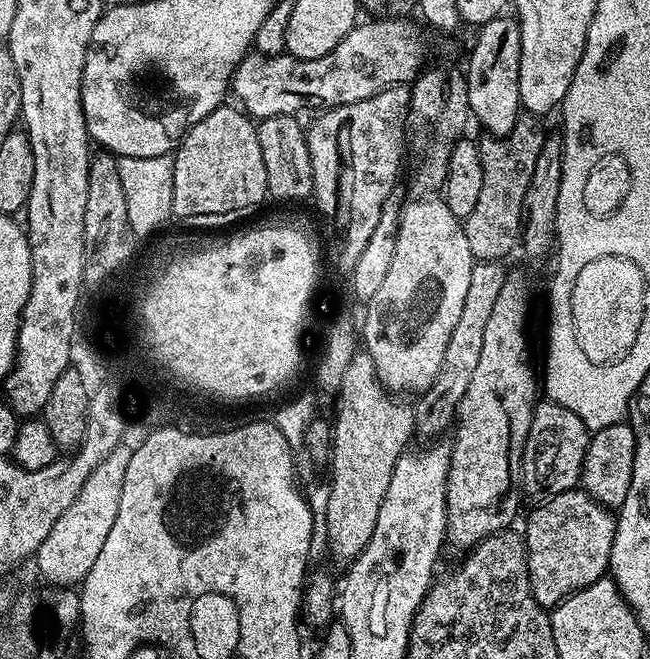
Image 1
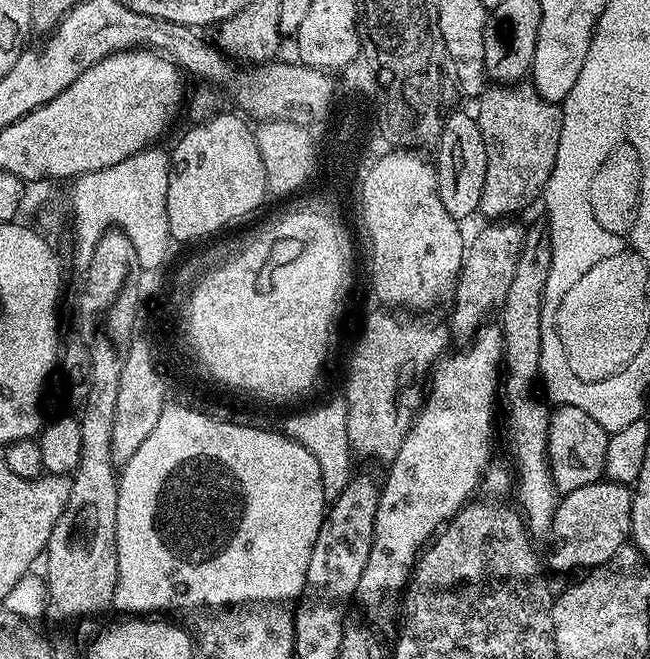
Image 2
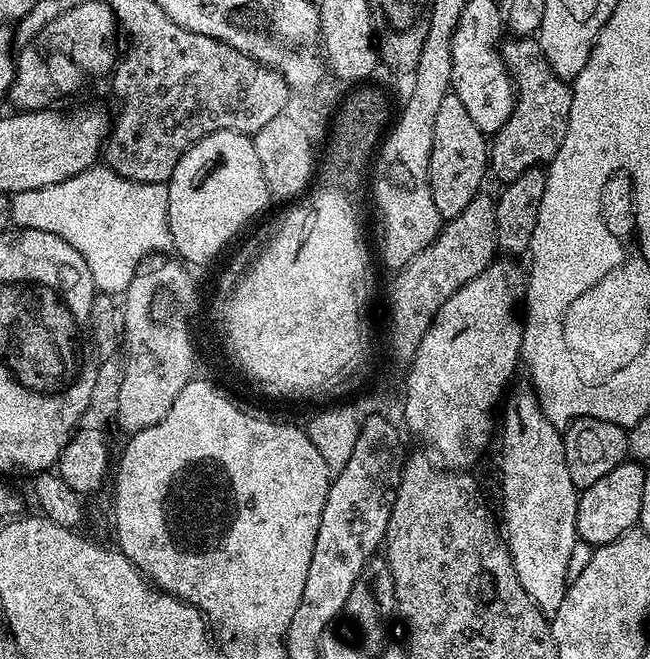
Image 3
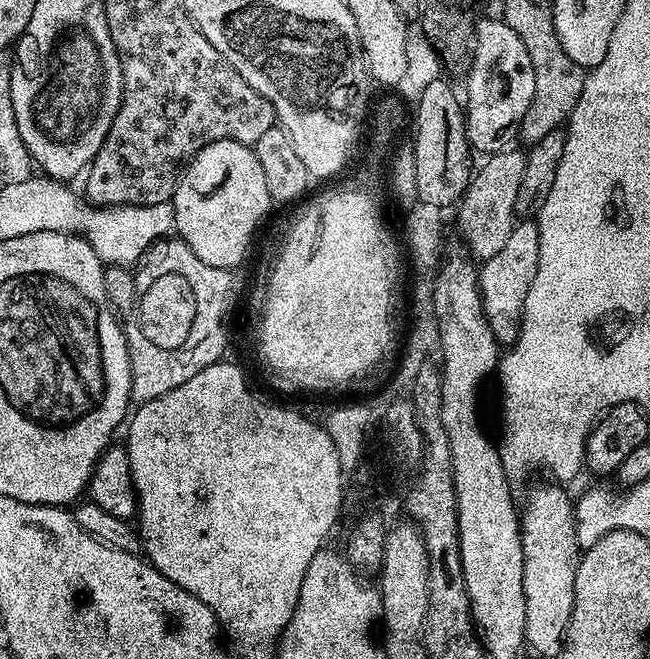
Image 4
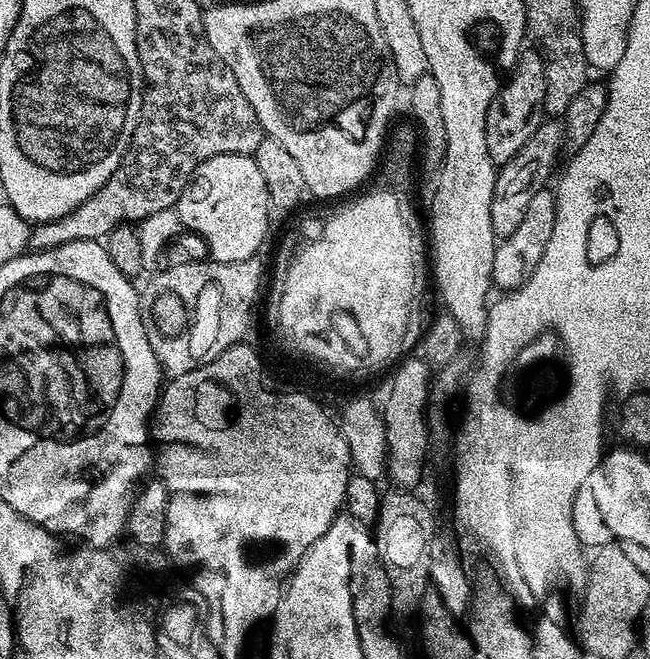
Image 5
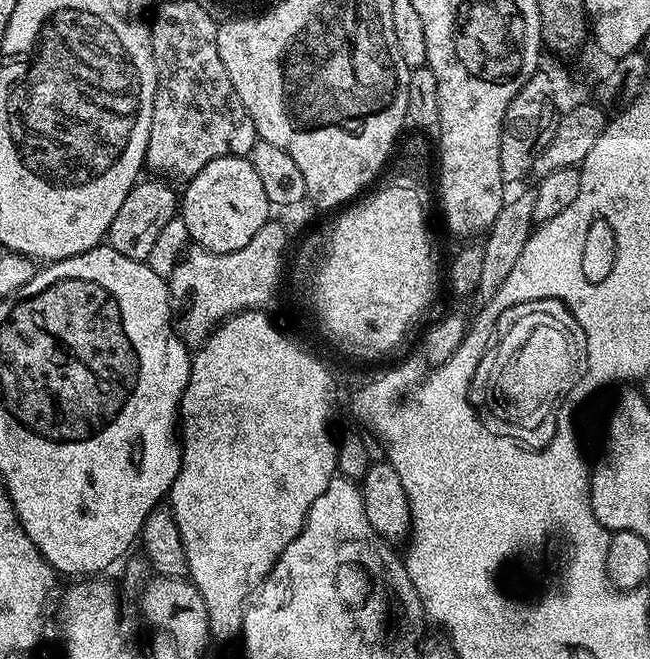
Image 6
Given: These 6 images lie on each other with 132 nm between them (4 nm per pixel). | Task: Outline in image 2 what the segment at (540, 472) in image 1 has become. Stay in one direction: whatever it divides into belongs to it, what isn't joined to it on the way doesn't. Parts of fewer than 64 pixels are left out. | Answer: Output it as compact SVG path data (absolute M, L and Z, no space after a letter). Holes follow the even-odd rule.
M562 404L551 409L548 418L548 465L557 493L579 490L604 476L609 435L601 424L586 414L586 410L578 410L578 406Z

